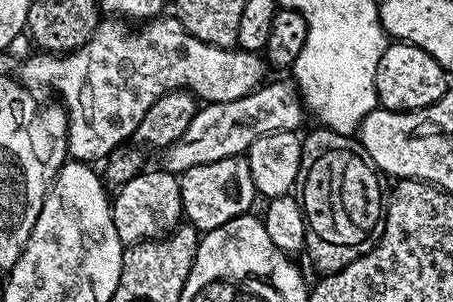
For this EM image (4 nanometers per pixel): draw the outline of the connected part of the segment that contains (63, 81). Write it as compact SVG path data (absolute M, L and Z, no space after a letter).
M177 17L166 18L143 22L139 31L129 31L126 28L129 26L122 21L102 21L80 50L62 54L34 53L31 59L19 65L17 78L23 88L51 87L62 98L59 99L61 106L66 109L66 150L71 160L87 165L93 164L93 159L105 160L133 136L140 121L144 121L144 113L148 113L166 91L192 91L199 101L208 104L236 101L236 97L244 97L262 86L268 67L261 54L208 45L192 37Z

